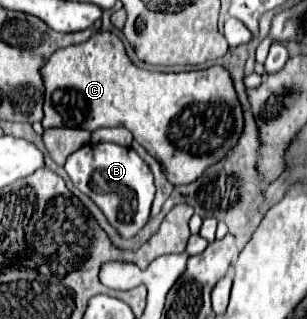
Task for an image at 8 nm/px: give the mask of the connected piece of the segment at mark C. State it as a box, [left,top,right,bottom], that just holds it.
[42,32,244,184]

